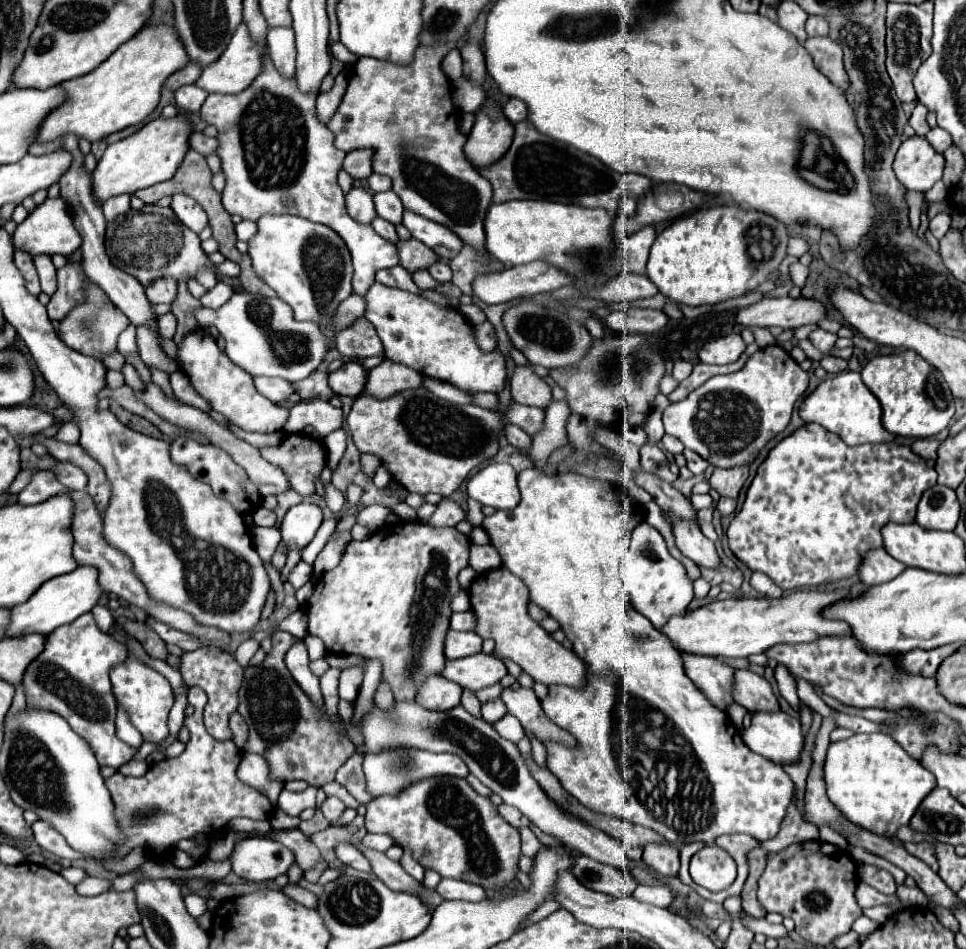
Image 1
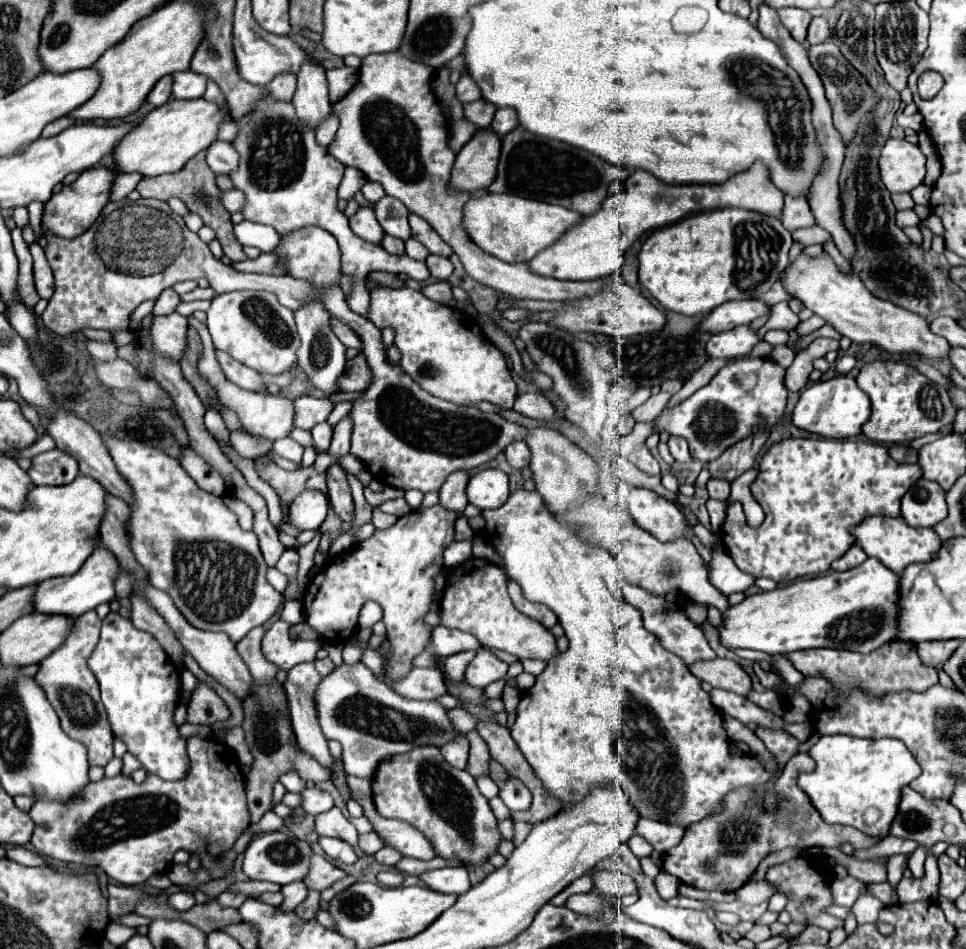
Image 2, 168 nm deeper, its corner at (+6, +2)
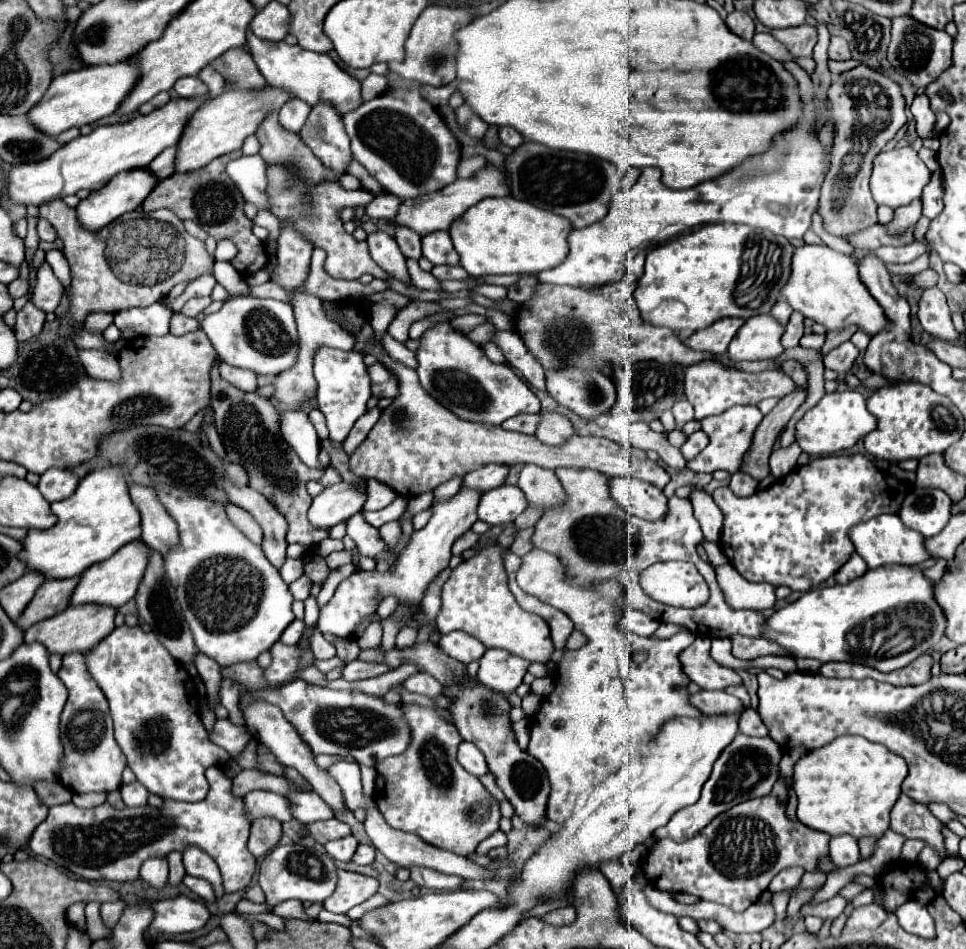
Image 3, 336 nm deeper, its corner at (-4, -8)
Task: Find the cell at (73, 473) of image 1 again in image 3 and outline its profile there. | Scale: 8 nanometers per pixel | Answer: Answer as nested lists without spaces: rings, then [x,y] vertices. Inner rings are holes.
[[[50,468],[40,476],[38,490],[42,490],[42,496],[48,502],[56,502],[56,500],[70,498],[74,494],[74,490],[78,488],[78,484],[80,484],[80,478],[72,470]]]

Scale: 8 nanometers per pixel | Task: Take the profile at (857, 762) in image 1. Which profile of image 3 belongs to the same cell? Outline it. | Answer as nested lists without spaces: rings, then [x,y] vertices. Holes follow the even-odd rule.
[[[842,736],[834,742],[808,750],[794,766],[794,790],[798,796],[796,816],[810,828],[838,836],[840,832],[874,832],[852,834],[854,838],[882,838],[890,828],[890,810],[900,798],[900,786],[908,776],[904,758],[886,750],[886,746],[868,742],[862,736]]]

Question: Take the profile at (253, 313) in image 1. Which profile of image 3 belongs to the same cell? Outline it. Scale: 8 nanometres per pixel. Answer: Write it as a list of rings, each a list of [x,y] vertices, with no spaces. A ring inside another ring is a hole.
[[[250,296],[230,298],[218,312],[208,314],[200,328],[210,338],[222,362],[230,366],[246,368],[260,376],[278,376],[298,362],[300,342],[288,302],[272,298],[260,300]]]

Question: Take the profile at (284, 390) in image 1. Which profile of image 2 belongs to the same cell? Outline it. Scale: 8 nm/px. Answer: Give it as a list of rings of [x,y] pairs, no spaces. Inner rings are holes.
[[[218,352],[218,362],[220,362],[222,372],[226,374],[226,378],[232,384],[236,384],[236,386],[240,386],[244,390],[252,390],[252,392],[256,392],[256,390],[260,390],[264,386],[262,378],[260,378],[260,374],[256,370],[232,360],[228,354]]]

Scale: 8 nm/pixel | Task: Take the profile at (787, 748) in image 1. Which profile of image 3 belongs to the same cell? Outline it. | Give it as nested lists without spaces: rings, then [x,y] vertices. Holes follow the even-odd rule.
[[[702,690],[698,694],[692,694],[692,702],[694,706],[700,706],[702,714],[706,716],[742,714],[746,710],[736,696],[728,692],[716,692],[716,690]]]

